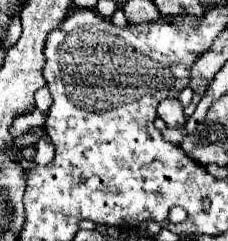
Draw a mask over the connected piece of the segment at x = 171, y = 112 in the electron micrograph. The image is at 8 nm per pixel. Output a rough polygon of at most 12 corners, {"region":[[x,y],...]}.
{"region":[[177,99],[159,103],[157,115],[167,127],[183,127],[185,115]]}

